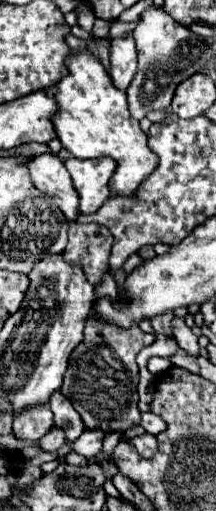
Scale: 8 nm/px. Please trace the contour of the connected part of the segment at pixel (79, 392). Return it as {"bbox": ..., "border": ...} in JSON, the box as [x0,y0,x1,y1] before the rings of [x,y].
{"bbox":[61,321,155,433],"border":[[[97,321],[87,323],[83,333],[83,341],[69,357],[61,393],[73,403],[85,427],[91,431],[101,429],[103,433],[117,433],[137,427],[141,421],[141,411],[137,407],[139,367],[135,359],[143,345],[153,343],[155,337],[139,327],[119,329],[115,325],[101,325]]]}

